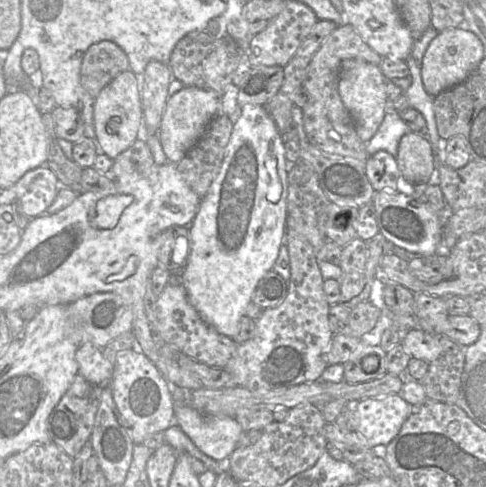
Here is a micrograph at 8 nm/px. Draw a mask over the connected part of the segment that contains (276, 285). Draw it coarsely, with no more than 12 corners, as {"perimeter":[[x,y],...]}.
{"perimeter":[[273,270],[258,282],[251,300],[262,309],[285,300],[288,281]]}

